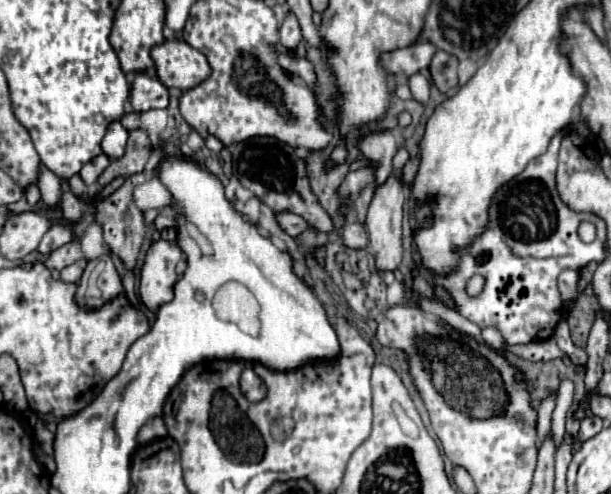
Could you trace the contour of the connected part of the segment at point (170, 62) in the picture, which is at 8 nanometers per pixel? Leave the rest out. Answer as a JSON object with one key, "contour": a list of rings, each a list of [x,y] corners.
{"contour":[[[164,41],[152,49],[158,79],[168,89],[186,91],[202,83],[210,75],[206,57],[186,41]]]}

